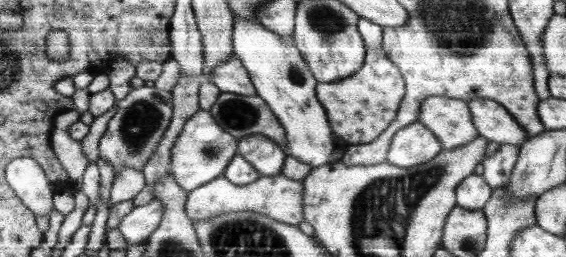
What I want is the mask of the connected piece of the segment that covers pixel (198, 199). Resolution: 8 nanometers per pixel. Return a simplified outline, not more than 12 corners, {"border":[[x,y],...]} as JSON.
{"border":[[282,174],[188,192],[193,222],[251,210],[296,226],[304,185]]}

